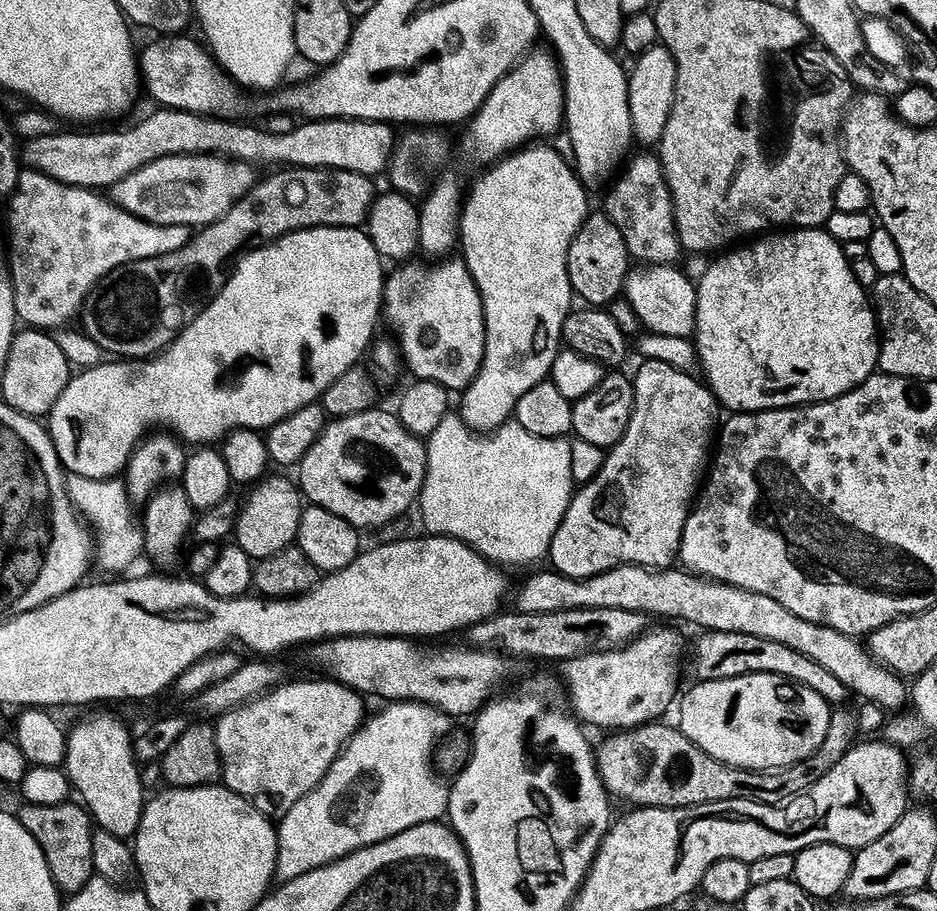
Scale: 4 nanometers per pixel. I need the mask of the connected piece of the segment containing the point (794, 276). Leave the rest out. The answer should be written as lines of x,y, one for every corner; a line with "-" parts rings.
793,227
791,230
780,230
775,234
765,235
757,244
752,244
749,248
740,248
737,252
733,250
725,251
723,254
717,255
712,265
701,274
700,280
698,276
698,283
696,284
696,327
694,329
694,341
696,340
696,352
700,355
700,364
704,367
702,373
703,379
706,381
712,393
715,394
717,401
721,405
724,404
729,409
729,413
735,414
737,412
768,412
771,408
799,408
806,404
820,404
824,400
833,400
835,396
846,394
851,388
859,386
867,376
873,375
878,368
878,317
874,311
873,305
870,303
869,293
866,288
860,285
852,273
852,265
847,256
844,254
844,249
840,241
832,237
823,227
818,228
797,228

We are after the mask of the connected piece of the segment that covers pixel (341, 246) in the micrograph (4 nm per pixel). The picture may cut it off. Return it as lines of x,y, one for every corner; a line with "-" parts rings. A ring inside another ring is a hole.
307,228
297,232
288,232
271,244
263,248
254,248
245,251
237,259
228,281
223,284
220,291
200,309
200,313
192,317
181,328
163,352
149,356
143,360
131,358
112,358
109,364
96,364
85,372
80,372
71,377
62,394
54,402
51,412
46,416
46,427
52,444
61,465
71,475
85,476
91,480
107,481
115,474
123,473
128,456
137,443
144,439
149,430
167,429
171,435
179,438
188,446
212,446
223,441
229,432
236,428
250,428
253,430
267,430
273,424
294,414
302,406
319,401
323,397
326,386
334,382
348,368
357,367
360,355
369,351
373,343
372,331
376,328
376,320
382,316
382,301
384,299
384,277
386,268
383,268
382,257
376,252
368,237
367,231
360,228

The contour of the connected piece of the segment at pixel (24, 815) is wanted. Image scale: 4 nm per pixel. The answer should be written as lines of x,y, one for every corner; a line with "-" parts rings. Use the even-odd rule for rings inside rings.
27,802
15,809
14,815
20,819
22,826
34,834
34,842
42,850
46,858
46,866
50,870
52,880
64,894
75,894
94,874
91,862
91,836
93,821
87,808
79,803
65,802
54,806
38,806

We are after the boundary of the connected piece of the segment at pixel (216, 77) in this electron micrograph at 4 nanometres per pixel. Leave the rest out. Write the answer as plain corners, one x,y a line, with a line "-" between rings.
160,34
138,52
138,67
143,91
149,92
157,105
178,112
199,113
203,117
240,118
248,100
243,96
241,85
237,84
219,64
216,63
211,51
202,46
199,39
191,40
188,34

